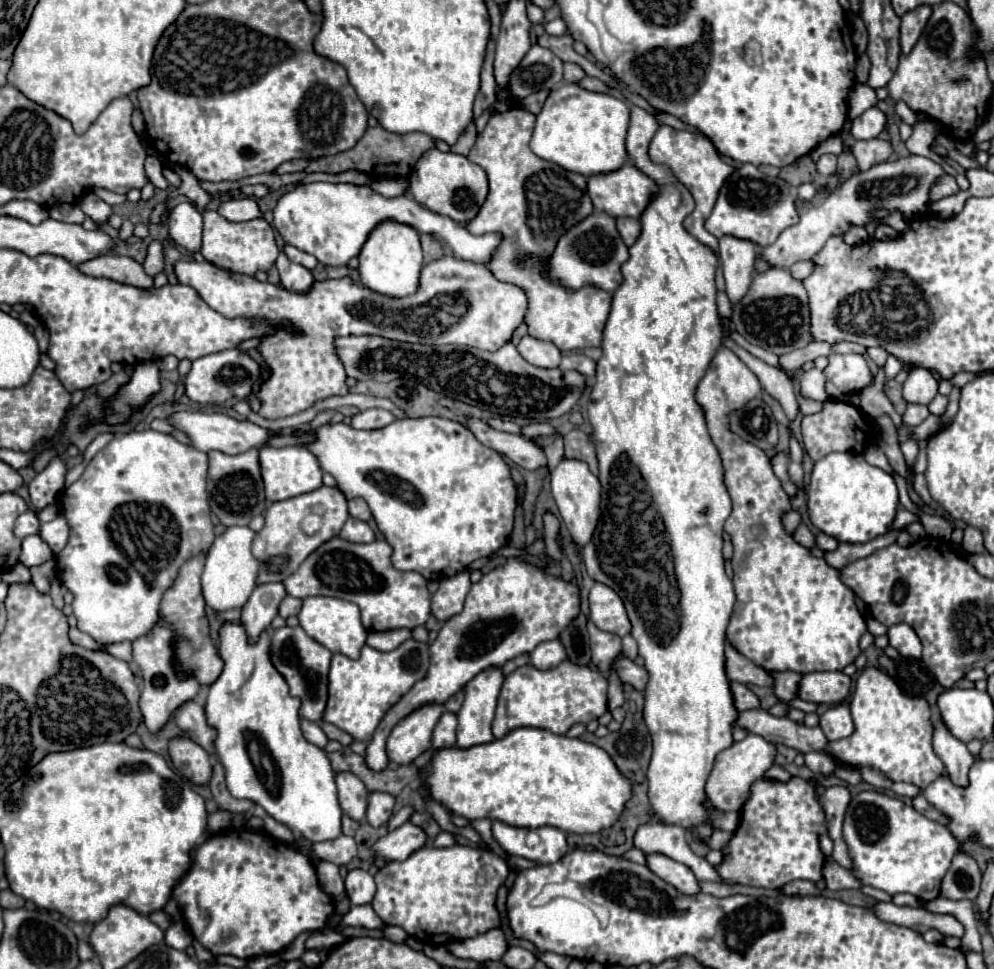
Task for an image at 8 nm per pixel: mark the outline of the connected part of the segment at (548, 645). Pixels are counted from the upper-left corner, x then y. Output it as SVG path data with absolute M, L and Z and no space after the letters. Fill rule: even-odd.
M560 640L542 642L538 644L538 648L534 648L534 652L530 652L530 664L540 670L556 668L564 658L566 658L566 648Z

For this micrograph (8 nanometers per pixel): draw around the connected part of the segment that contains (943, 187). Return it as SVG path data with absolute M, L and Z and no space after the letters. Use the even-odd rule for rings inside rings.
M942 176L940 182L930 190L930 200L938 200L938 198L944 198L944 196L950 196L950 194L956 194L958 192L958 184L954 182L952 176Z

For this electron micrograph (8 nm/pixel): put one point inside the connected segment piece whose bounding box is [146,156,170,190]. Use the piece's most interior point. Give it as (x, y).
(153, 167)

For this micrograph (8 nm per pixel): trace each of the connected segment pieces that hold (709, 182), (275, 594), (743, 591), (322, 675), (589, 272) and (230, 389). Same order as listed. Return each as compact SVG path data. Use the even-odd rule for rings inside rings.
M660 126L656 136L652 138L650 142L650 150L648 150L648 156L652 162L656 164L666 164L670 166L670 170L674 172L674 176L690 190L690 194L694 196L696 200L696 208L694 212L684 220L684 228L696 238L700 240L702 244L710 246L714 252L718 248L718 238L714 238L706 228L704 228L704 222L706 218L710 216L714 204L716 204L716 198L718 198L718 190L722 188L724 180L734 172L734 166L724 162L720 158L720 154L716 152L716 148L712 146L712 142L706 138L706 136L698 136L698 134L692 134L688 130L676 130L676 128L670 128L670 126Z
M282 582L260 584L254 588L252 596L242 608L242 622L246 626L250 642L254 642L262 630L270 628L270 622L278 614L278 606L286 594L288 592Z
M724 346L714 356L710 368L706 370L696 390L696 400L704 410L710 436L720 452L724 466L724 484L732 498L732 514L726 520L726 532L730 534L734 546L732 582L736 592L736 604L726 630L726 638L740 654L744 654L756 666L770 672L794 670L808 674L808 672L842 670L846 664L854 662L856 656L860 654L858 640L866 632L864 618L854 602L854 592L852 588L842 584L836 568L832 568L824 558L812 556L808 548L800 546L782 528L782 516L790 510L790 496L784 492L780 480L774 476L770 460L764 454L764 450L758 448L756 444L746 444L746 440L742 440L740 436L734 436L734 432L730 432L730 424L726 424L726 416L730 416L734 408L742 408L746 400L760 396L760 392L762 386L758 378L732 350Z
M284 626L284 628L274 630L270 652L272 652L272 664L286 678L286 682L290 686L290 694L302 700L300 716L308 718L312 722L318 722L330 740L338 740L342 746L350 746L354 742L354 738L348 732L342 732L340 728L334 728L332 724L322 722L322 712L324 712L324 706L328 700L326 688L328 688L328 668L330 668L332 652L328 648L324 648L322 644L318 644L314 638L310 638L300 626L294 626L294 628Z
M594 212L574 228L570 228L560 240L550 260L550 274L556 276L566 288L578 290L582 286L598 286L606 292L614 292L622 284L620 266L628 260L628 248L622 242L614 218L604 212Z
M224 350L218 354L208 354L192 362L190 372L184 376L184 392L192 402L198 404L224 404L232 398L246 398L254 386L260 384L260 378L264 378L264 368L256 364L246 352L242 350Z

